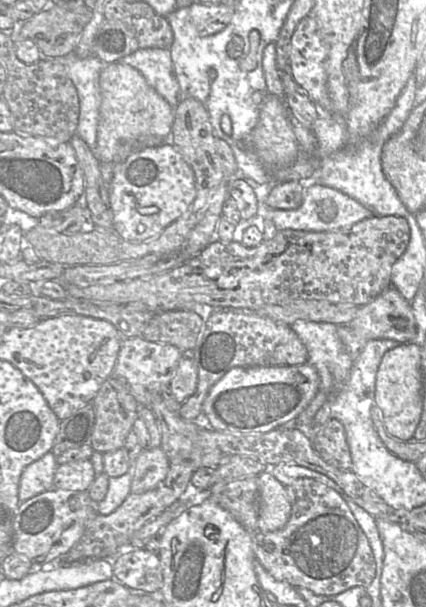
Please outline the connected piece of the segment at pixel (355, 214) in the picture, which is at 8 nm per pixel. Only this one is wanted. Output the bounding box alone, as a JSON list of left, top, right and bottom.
[233,184,373,242]

